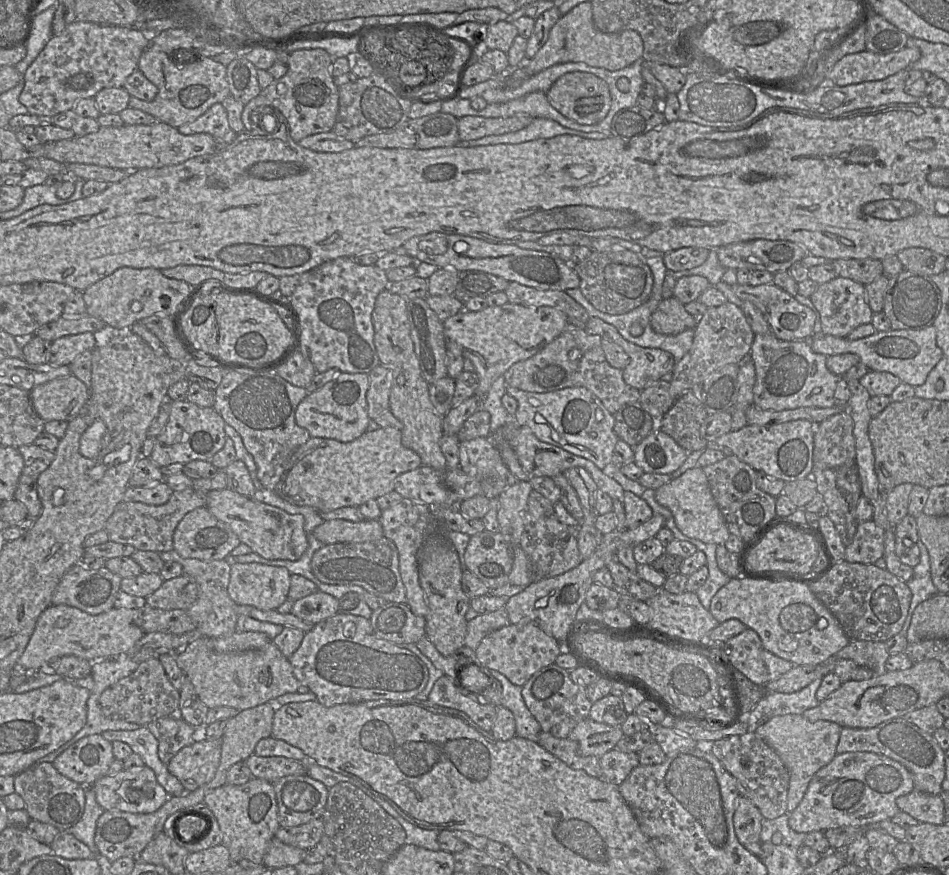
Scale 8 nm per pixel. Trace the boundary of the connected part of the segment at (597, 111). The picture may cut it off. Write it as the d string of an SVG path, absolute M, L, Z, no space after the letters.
M587 72L562 75L546 92L546 97L563 116L581 125L601 122L611 106L608 84Z

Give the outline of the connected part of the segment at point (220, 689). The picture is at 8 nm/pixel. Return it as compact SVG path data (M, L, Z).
M199 637L176 653L176 661L192 683L198 698L209 709L227 706L237 711L245 710L266 702L273 702L275 698L283 694L297 692L300 684L293 674L289 659L272 642L258 649L217 653L210 648L209 637Z

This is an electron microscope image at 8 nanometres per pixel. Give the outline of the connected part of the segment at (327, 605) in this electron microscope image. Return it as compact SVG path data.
M316 591L294 602L291 613L302 621L315 625L339 612L340 600L322 591Z

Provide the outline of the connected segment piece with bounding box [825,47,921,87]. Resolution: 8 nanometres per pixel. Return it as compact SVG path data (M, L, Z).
M904 47L898 52L888 54L876 54L865 50L859 53L846 55L836 62L827 73L825 82L831 82L837 86L843 87L863 82L884 80L908 68L912 63L918 61L920 57L921 52L917 47Z

